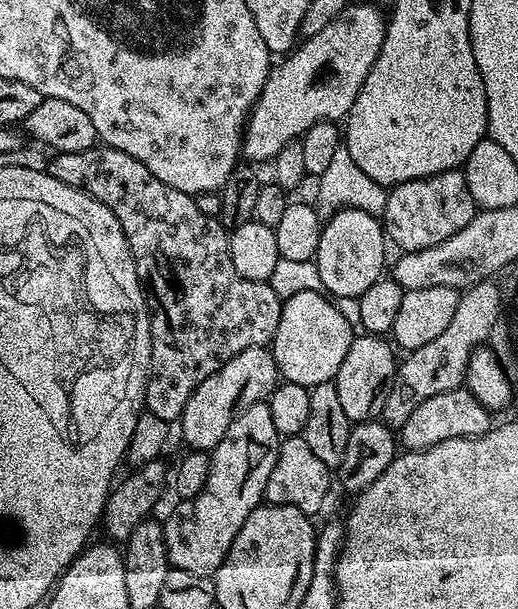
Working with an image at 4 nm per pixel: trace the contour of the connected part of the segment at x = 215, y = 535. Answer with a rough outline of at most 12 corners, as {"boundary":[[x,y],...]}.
{"boundary":[[247,406],[207,486],[163,520],[169,563],[212,577],[265,499],[282,437]]}

